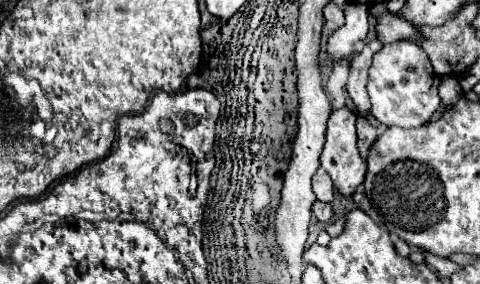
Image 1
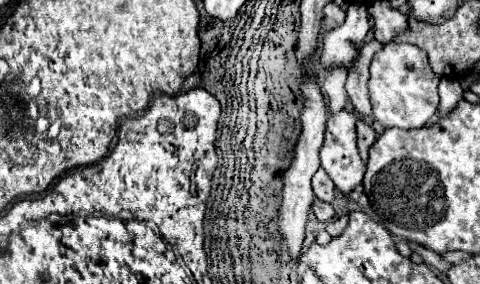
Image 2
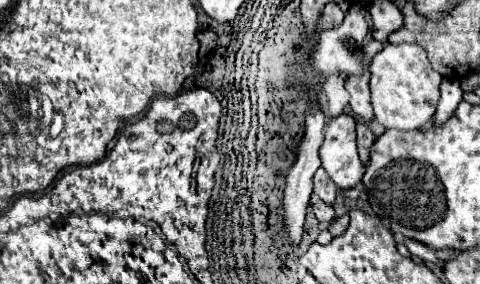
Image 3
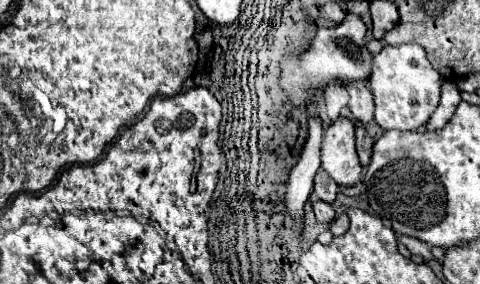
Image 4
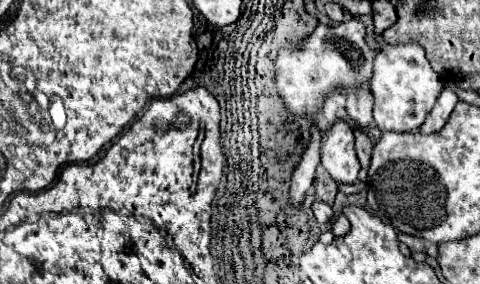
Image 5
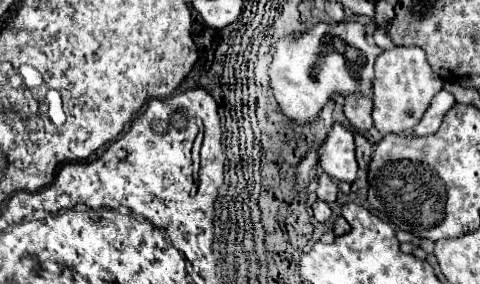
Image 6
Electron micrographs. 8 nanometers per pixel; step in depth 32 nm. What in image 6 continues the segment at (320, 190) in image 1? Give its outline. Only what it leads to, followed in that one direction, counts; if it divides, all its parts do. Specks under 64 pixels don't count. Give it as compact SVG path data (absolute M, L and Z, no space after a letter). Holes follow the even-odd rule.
M318 170L318 188L316 188L316 194L318 194L320 200L324 200L328 204L332 204L336 200L336 196L338 196L336 182L326 172L322 172L322 170Z

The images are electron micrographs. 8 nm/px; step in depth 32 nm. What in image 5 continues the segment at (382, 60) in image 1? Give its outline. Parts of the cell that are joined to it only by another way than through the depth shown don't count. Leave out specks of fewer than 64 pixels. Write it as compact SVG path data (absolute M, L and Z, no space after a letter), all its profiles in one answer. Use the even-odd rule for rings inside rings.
M384 46L374 60L374 78L370 90L374 96L374 122L382 132L412 132L416 130L426 114L432 110L444 80L432 70L424 56L424 48L406 46Z

